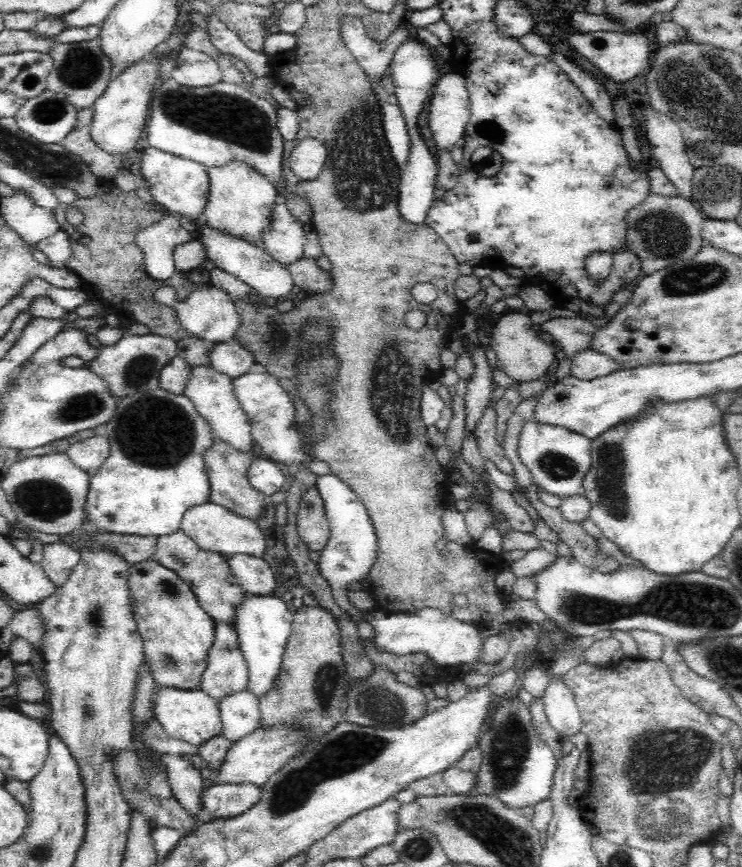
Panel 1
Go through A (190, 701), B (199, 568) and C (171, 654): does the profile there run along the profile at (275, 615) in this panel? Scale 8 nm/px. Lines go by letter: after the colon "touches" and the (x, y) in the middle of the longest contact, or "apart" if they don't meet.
A: apart
B: touches (234, 609)
C: apart

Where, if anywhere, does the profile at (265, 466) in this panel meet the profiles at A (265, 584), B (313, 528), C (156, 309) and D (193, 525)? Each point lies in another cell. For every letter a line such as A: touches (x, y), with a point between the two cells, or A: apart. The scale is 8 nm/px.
A: apart
B: apart
C: apart
D: apart

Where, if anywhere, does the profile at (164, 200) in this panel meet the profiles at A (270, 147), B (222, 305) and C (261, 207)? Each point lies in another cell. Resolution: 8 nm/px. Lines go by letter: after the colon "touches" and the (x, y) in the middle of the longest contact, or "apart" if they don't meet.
A: touches (178, 156)
B: apart
C: touches (207, 190)

